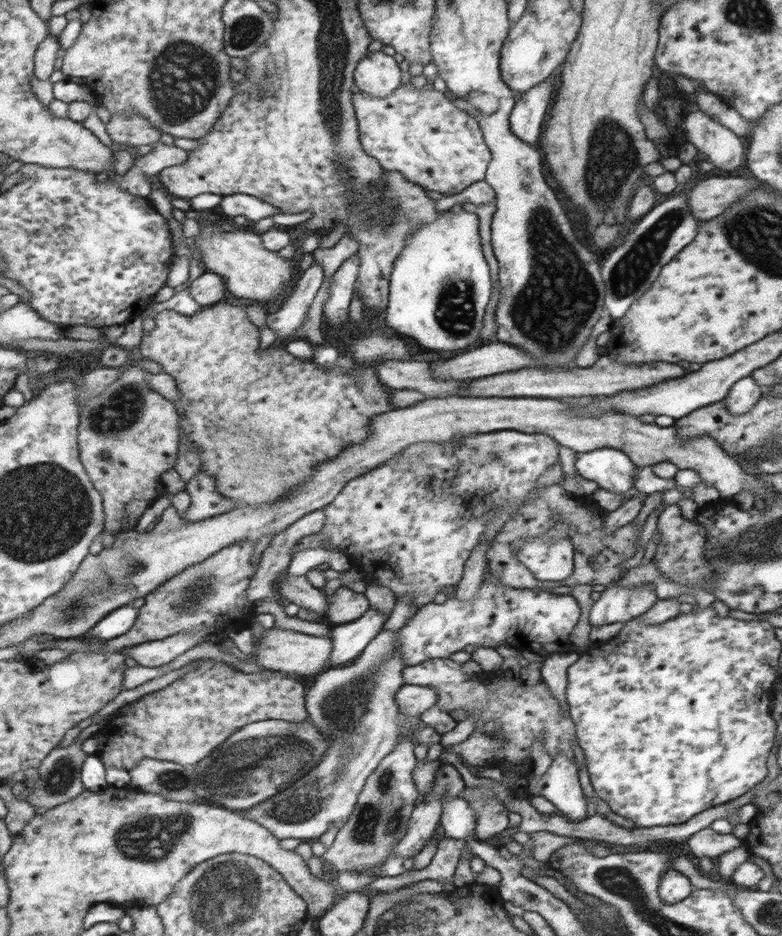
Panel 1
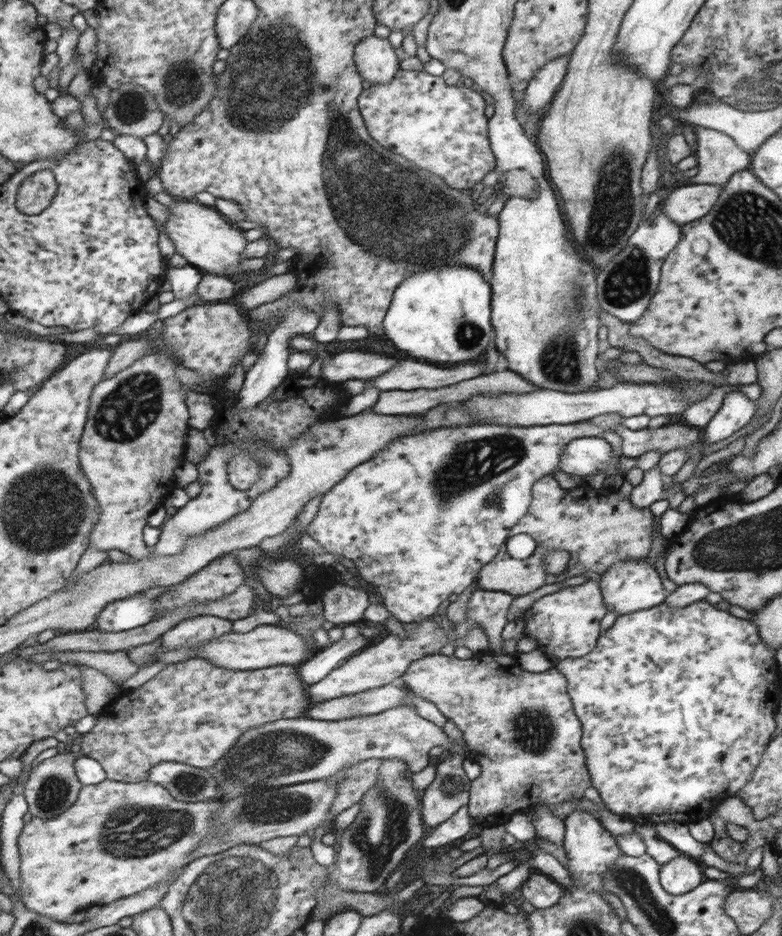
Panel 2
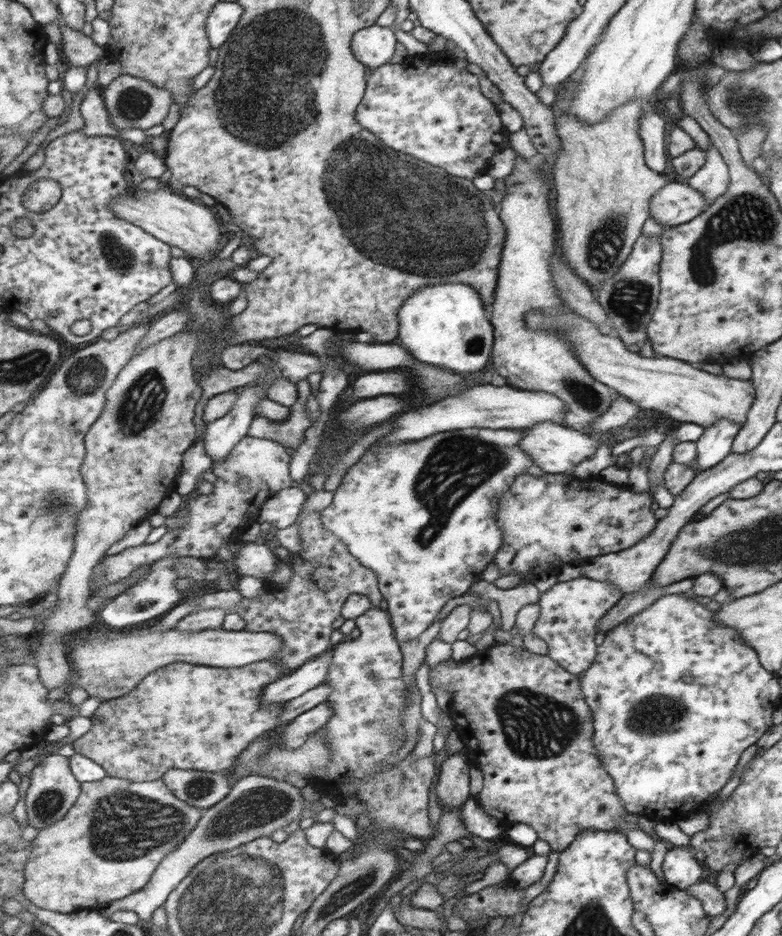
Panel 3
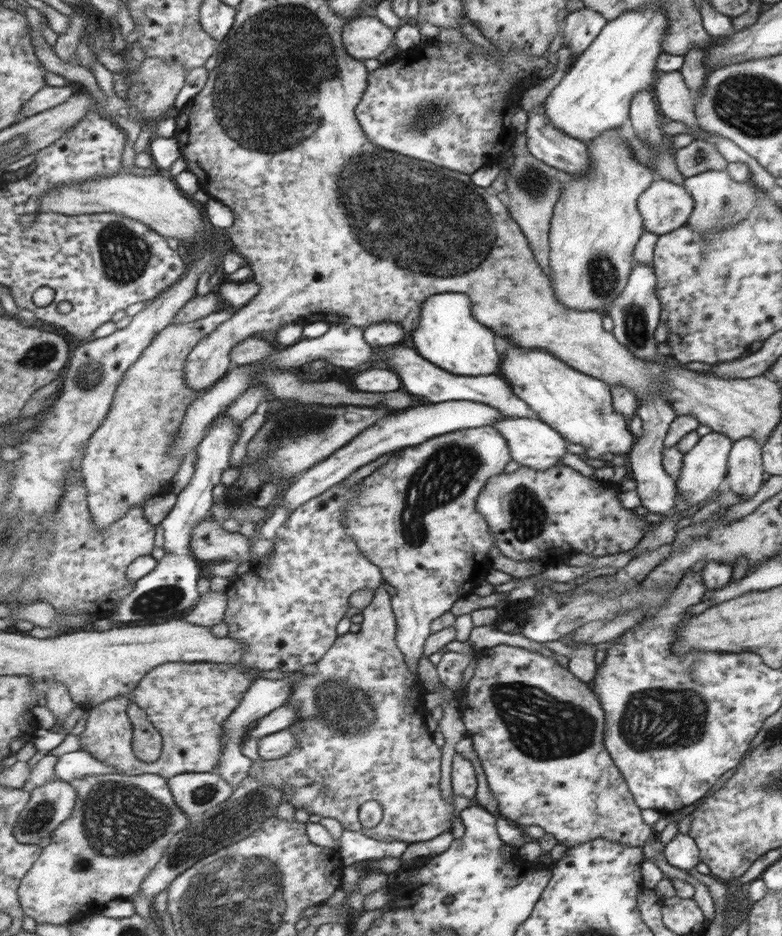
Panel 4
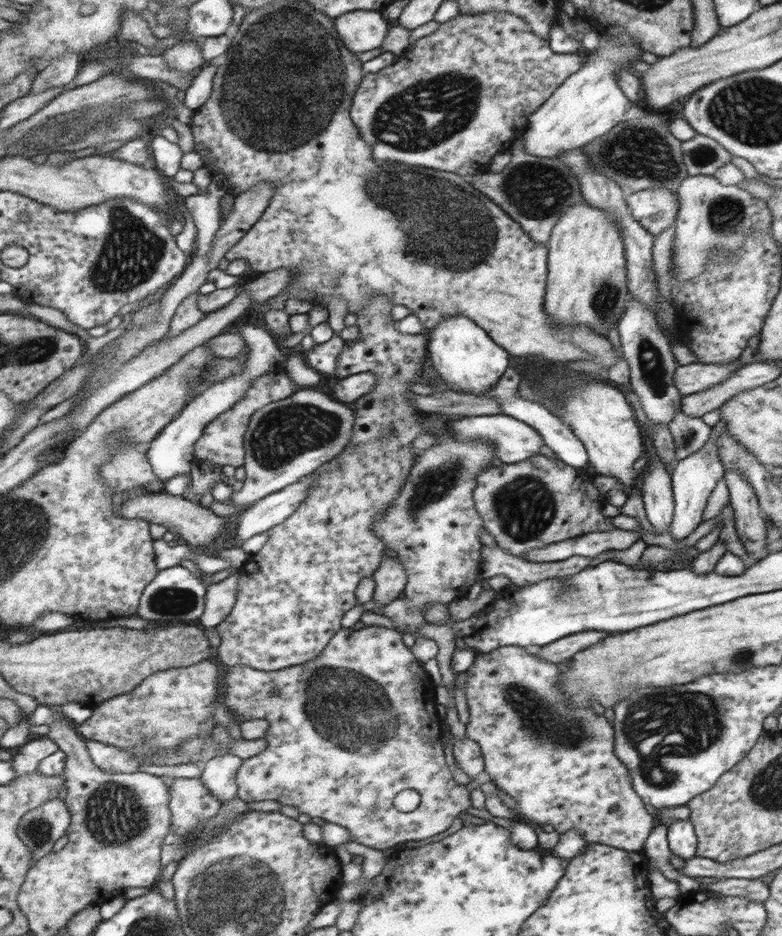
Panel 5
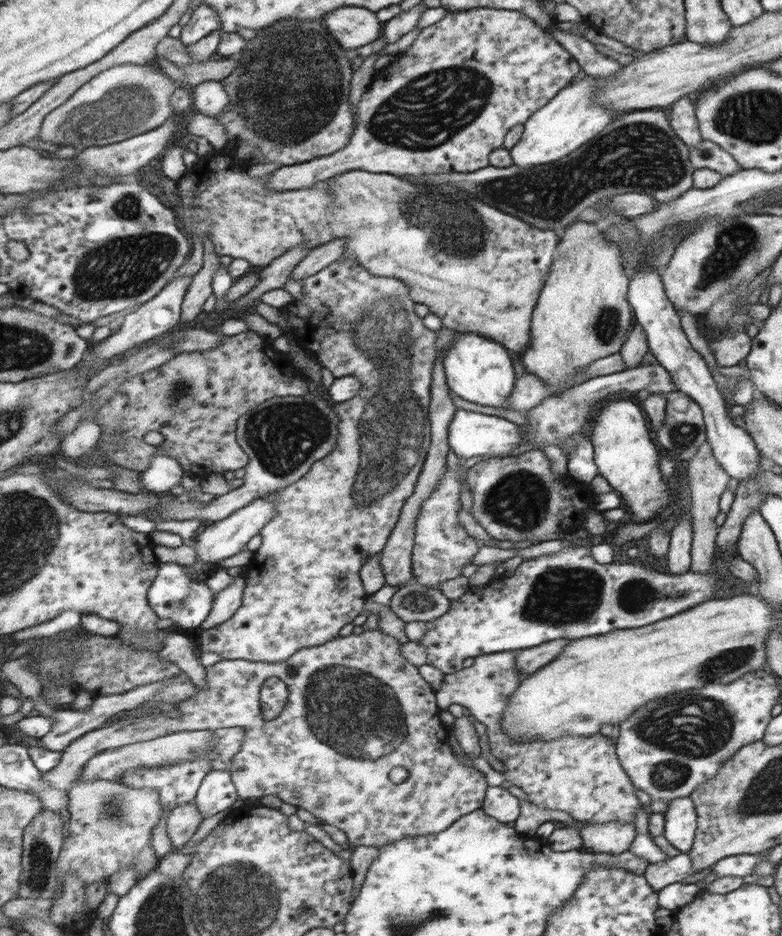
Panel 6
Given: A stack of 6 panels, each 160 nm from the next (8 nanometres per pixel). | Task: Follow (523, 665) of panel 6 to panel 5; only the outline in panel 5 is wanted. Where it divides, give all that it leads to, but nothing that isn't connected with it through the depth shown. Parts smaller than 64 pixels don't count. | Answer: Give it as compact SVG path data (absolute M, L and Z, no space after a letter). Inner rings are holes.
M590 632L572 634L571 637L565 637L550 645L544 645L538 649L532 650L534 655L546 659L548 662L559 664L559 662L572 659L576 653L604 641L608 637L608 632Z

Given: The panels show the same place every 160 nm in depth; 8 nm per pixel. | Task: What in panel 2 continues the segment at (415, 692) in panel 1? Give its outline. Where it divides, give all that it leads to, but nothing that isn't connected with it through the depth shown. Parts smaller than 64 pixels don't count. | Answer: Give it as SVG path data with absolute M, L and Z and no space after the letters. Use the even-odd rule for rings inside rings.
M390 684L349 696L339 697L320 705L314 705L308 714L306 714L306 717L315 718L316 720L346 720L358 716L382 713L386 710L400 707L400 705L410 705L410 707L414 707L416 713L418 713L422 718L426 718L430 722L436 723L439 727L443 728L443 724L446 722L447 718L432 702L420 698L419 695L416 696L416 693L413 693L413 691L408 692L402 687L398 688Z

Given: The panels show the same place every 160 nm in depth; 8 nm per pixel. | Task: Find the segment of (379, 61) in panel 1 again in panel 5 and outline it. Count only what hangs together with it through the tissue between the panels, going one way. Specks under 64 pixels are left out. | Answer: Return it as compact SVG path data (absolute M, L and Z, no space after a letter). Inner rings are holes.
M354 10L336 21L341 37L351 51L368 52L383 46L388 22L379 11Z

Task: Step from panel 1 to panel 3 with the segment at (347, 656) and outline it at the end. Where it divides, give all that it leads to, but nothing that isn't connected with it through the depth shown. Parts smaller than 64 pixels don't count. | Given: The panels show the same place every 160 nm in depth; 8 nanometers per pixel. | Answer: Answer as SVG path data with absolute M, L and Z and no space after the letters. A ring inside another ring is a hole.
M328 651L321 657L311 660L307 665L301 666L295 672L277 680L275 684L267 686L264 694L264 704L288 704L293 699L299 698L309 690L327 682L333 663L333 651Z

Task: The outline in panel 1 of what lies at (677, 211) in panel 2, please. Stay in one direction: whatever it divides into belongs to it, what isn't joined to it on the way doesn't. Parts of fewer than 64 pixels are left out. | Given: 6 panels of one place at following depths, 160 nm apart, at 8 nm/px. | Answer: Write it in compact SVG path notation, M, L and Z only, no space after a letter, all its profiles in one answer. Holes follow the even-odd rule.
M713 176L700 181L688 190L687 203L692 216L701 222L718 217L718 214L722 214L735 202L743 200L754 187L759 186L753 183L756 182L732 176Z

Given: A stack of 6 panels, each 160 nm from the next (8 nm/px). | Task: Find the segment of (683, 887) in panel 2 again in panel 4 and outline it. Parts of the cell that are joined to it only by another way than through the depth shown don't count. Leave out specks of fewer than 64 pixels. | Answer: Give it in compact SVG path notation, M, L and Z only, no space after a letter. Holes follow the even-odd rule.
M678 833L664 848L665 858L668 864L690 872L701 863L699 848L689 834Z

